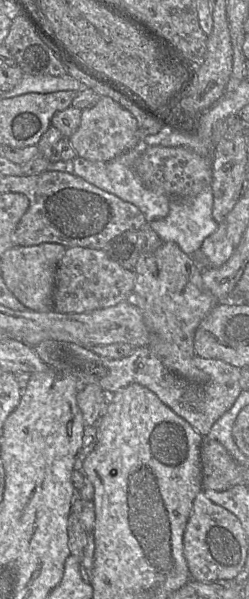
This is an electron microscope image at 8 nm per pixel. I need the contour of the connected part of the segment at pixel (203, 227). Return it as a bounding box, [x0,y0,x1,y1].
[149,186,219,256]

